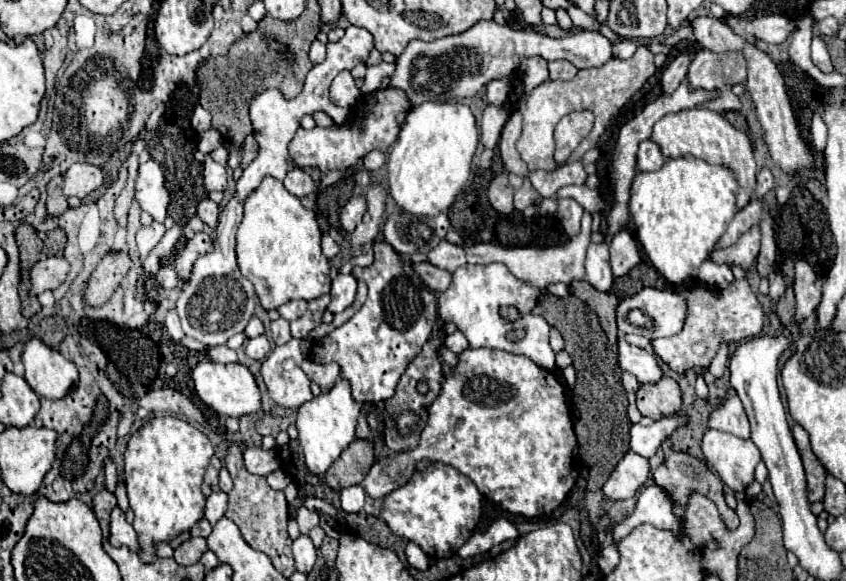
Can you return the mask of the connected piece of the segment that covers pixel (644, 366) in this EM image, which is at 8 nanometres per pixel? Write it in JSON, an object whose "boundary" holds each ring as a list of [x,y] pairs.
{"boundary":[[[623,335],[617,337],[617,347],[619,347],[621,369],[633,373],[639,379],[639,383],[655,383],[661,379],[661,369],[657,365],[657,359],[649,355],[645,349],[629,345]]]}

